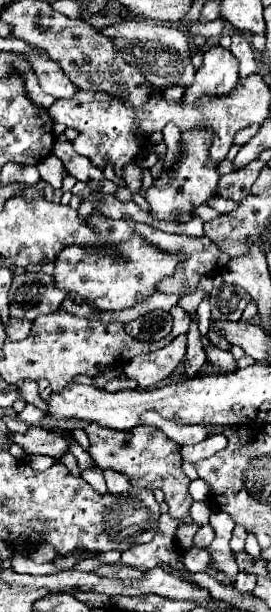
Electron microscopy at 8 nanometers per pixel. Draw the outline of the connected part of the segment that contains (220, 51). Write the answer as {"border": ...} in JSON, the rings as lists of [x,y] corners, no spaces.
{"border":[[[209,46],[205,50],[203,68],[195,74],[193,84],[185,90],[185,100],[195,102],[199,96],[229,94],[239,82],[237,58],[223,46]]]}

